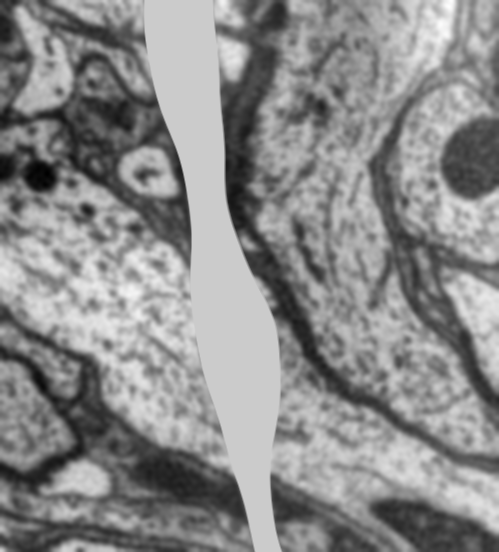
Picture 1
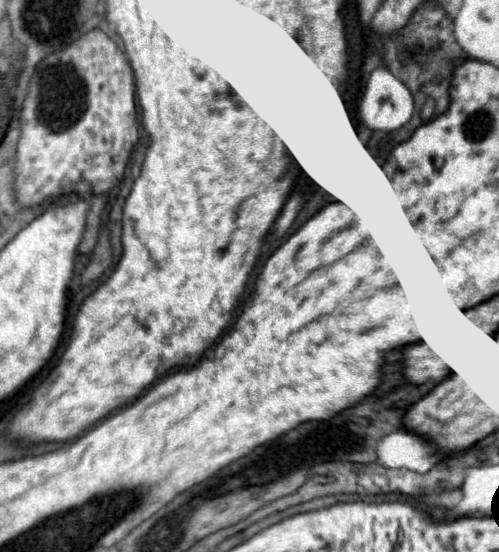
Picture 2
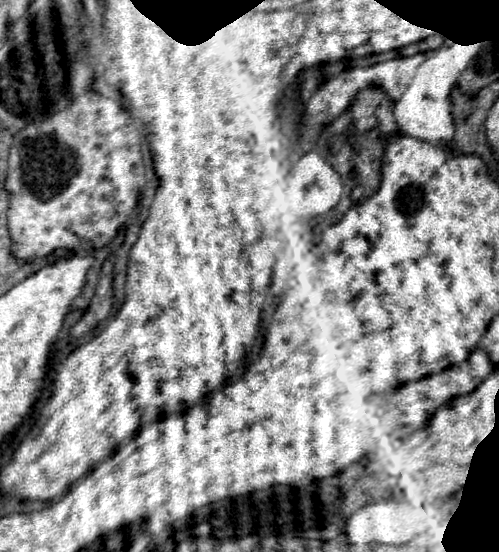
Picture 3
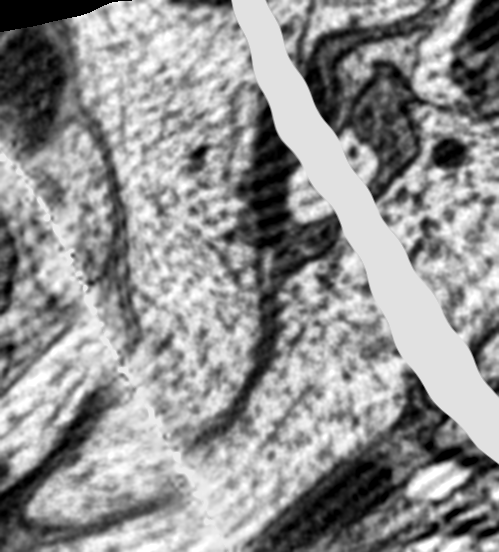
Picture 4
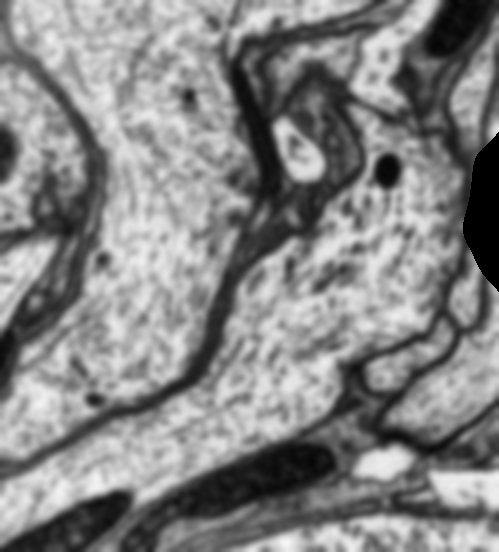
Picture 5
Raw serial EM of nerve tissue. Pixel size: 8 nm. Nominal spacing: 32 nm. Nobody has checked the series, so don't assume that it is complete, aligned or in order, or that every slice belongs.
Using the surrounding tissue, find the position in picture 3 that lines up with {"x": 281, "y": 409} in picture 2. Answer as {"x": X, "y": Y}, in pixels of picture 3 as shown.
{"x": 261, "y": 466}

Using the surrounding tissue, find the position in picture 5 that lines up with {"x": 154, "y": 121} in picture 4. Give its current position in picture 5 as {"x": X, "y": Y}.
{"x": 115, "y": 59}

